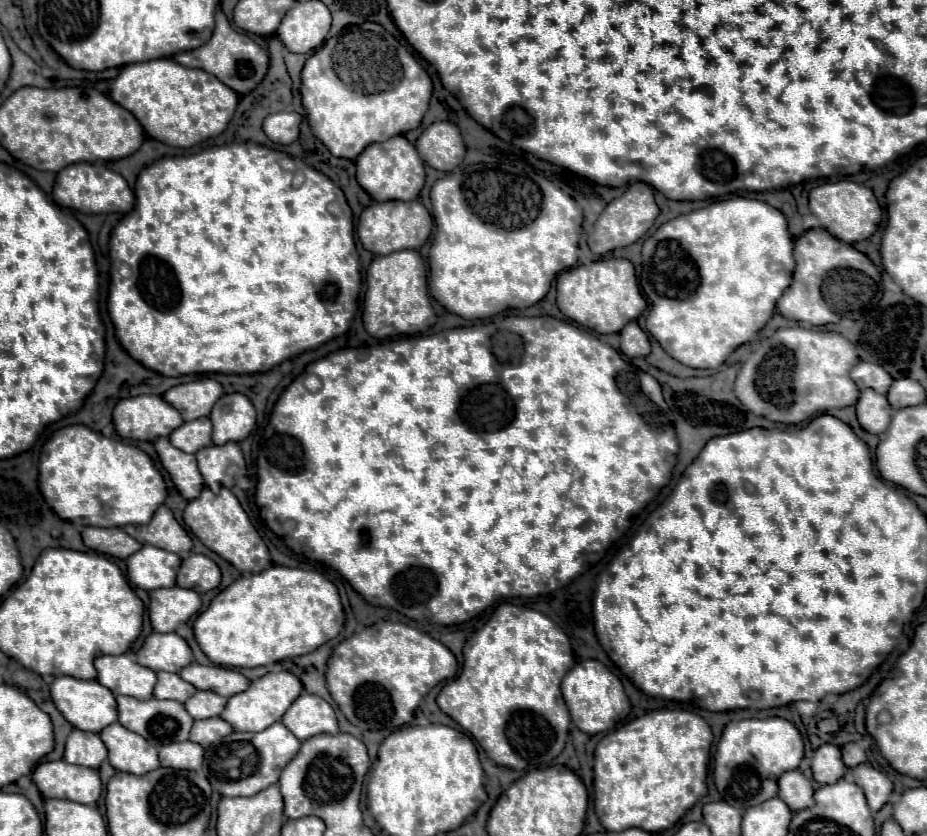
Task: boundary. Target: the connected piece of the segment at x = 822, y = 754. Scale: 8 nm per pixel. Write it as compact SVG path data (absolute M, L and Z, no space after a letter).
M822 744L812 758L812 774L818 784L834 784L844 776L844 762L840 748L834 744Z

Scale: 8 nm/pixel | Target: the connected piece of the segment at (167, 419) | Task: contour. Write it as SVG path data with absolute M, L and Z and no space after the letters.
M134 396L124 398L112 412L114 428L118 422L118 436L130 440L154 442L160 436L170 436L180 424L184 424L180 412L172 408L162 396Z

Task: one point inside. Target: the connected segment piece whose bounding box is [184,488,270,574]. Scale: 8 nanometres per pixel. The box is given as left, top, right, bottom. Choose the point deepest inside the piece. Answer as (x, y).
(219, 521)

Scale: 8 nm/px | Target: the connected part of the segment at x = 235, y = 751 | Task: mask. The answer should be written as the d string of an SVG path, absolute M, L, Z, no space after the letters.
M282 722L268 726L262 732L232 732L222 742L210 746L204 756L204 776L222 796L254 796L260 790L276 784L280 778L280 768L296 756L296 748L300 748L300 740L284 728Z

